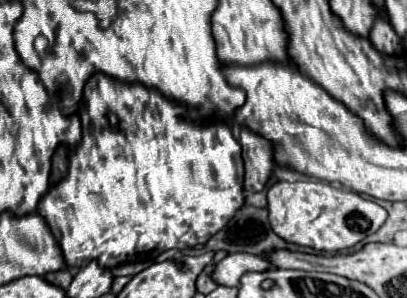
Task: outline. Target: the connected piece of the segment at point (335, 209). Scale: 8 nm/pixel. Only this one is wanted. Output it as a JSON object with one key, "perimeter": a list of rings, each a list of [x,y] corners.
{"perimeter":[[[317,179],[273,183],[267,191],[267,211],[271,229],[285,241],[331,253],[357,245],[367,235],[375,233],[387,219],[387,211],[375,201]]]}

